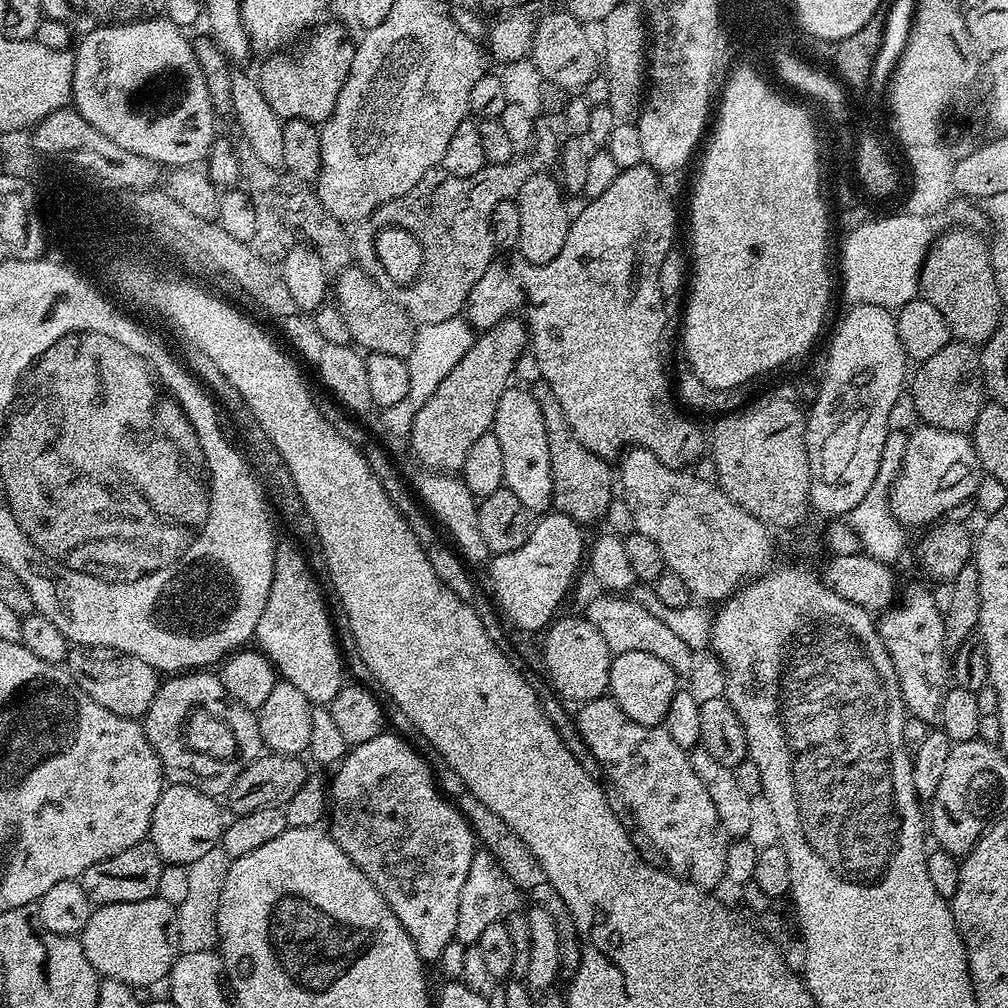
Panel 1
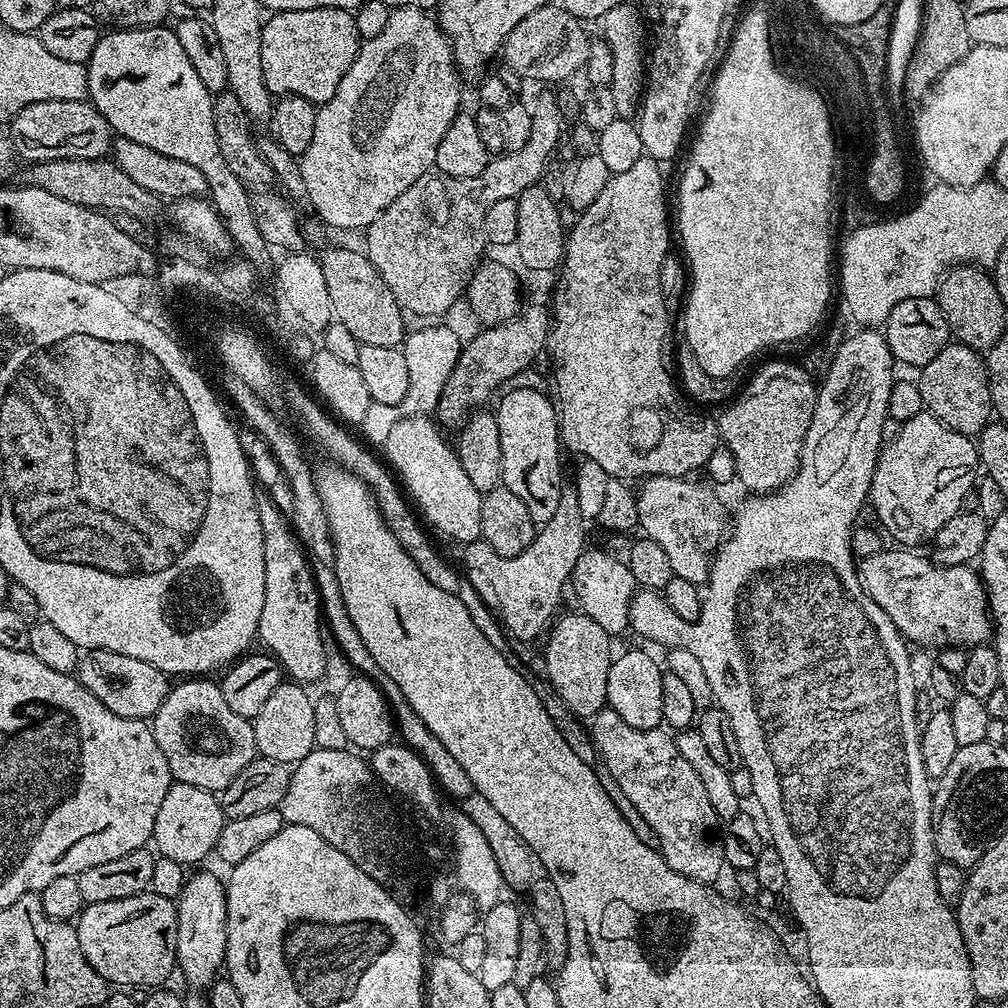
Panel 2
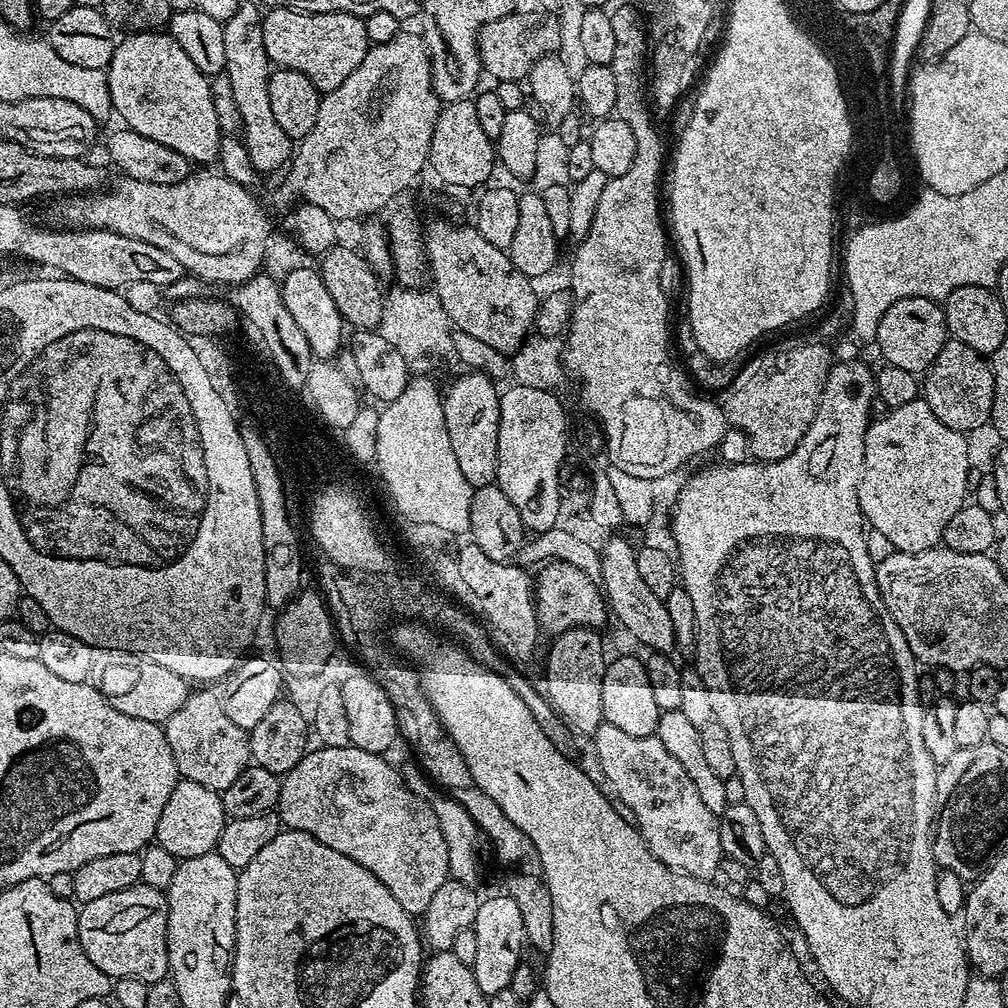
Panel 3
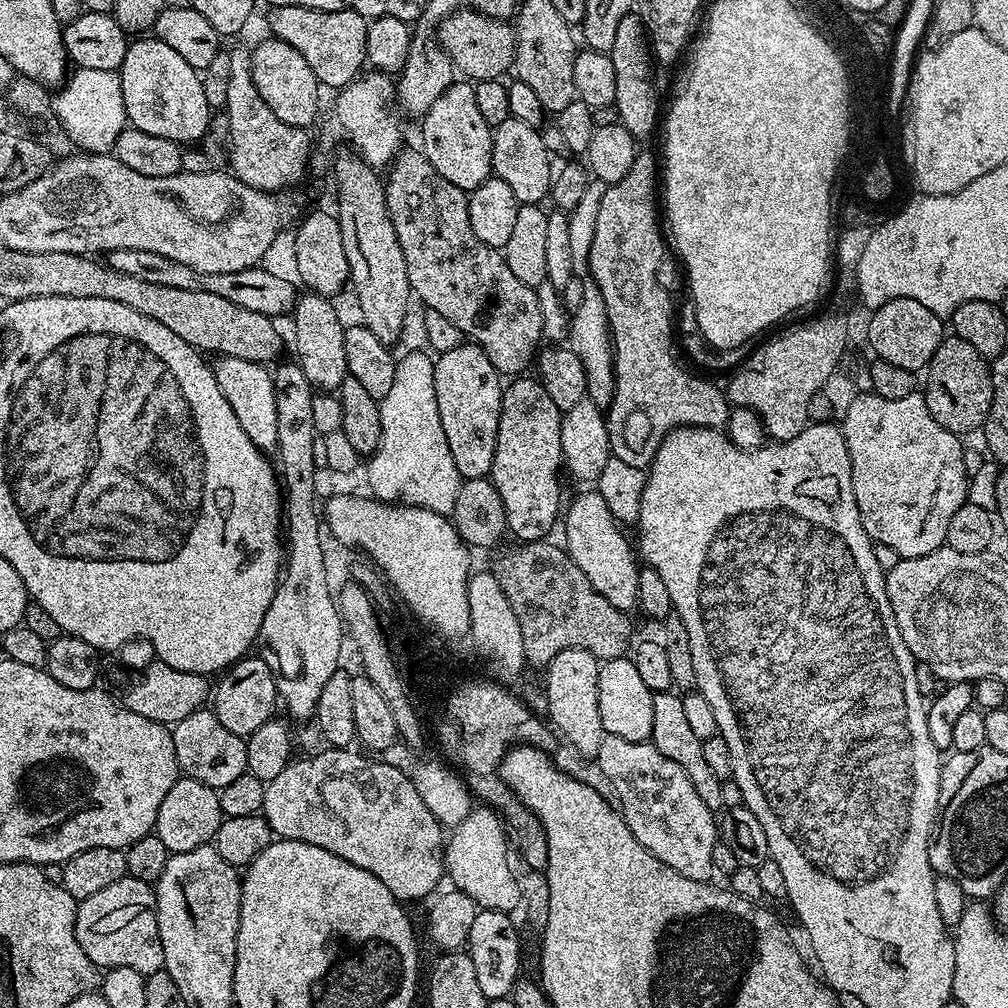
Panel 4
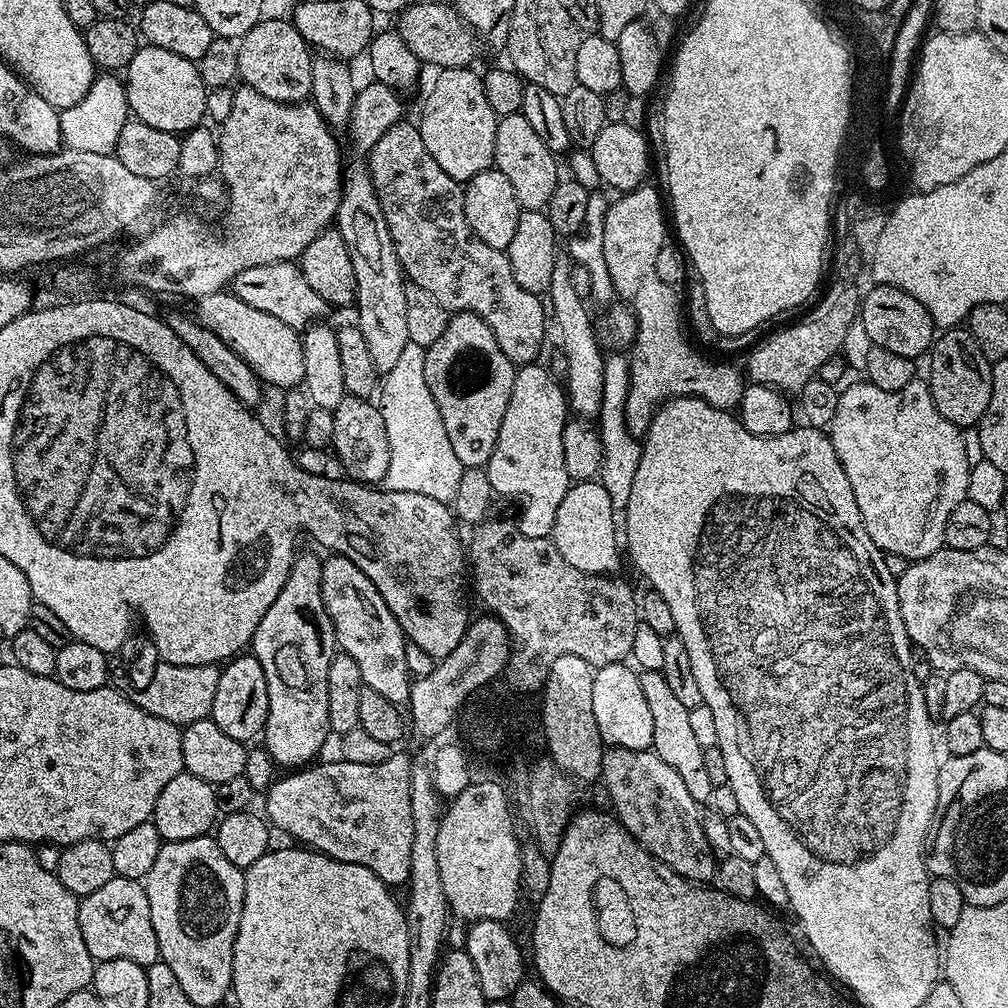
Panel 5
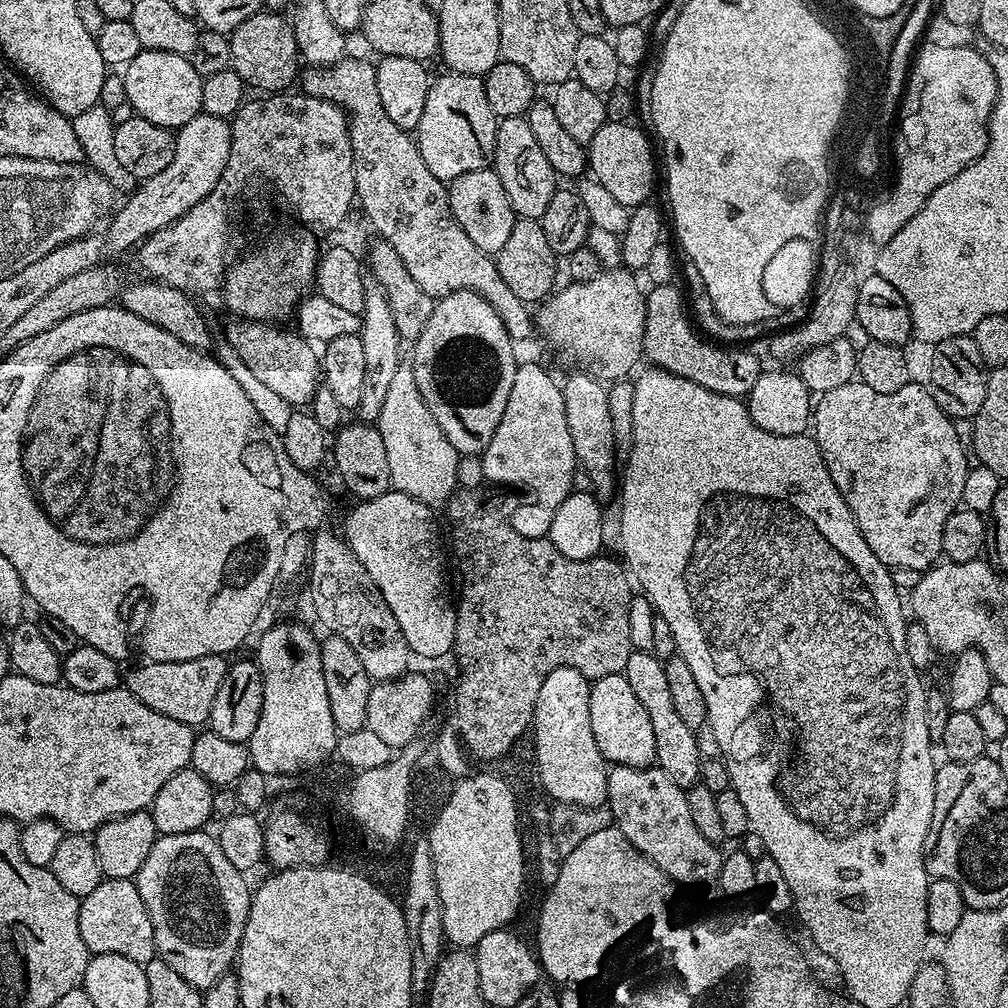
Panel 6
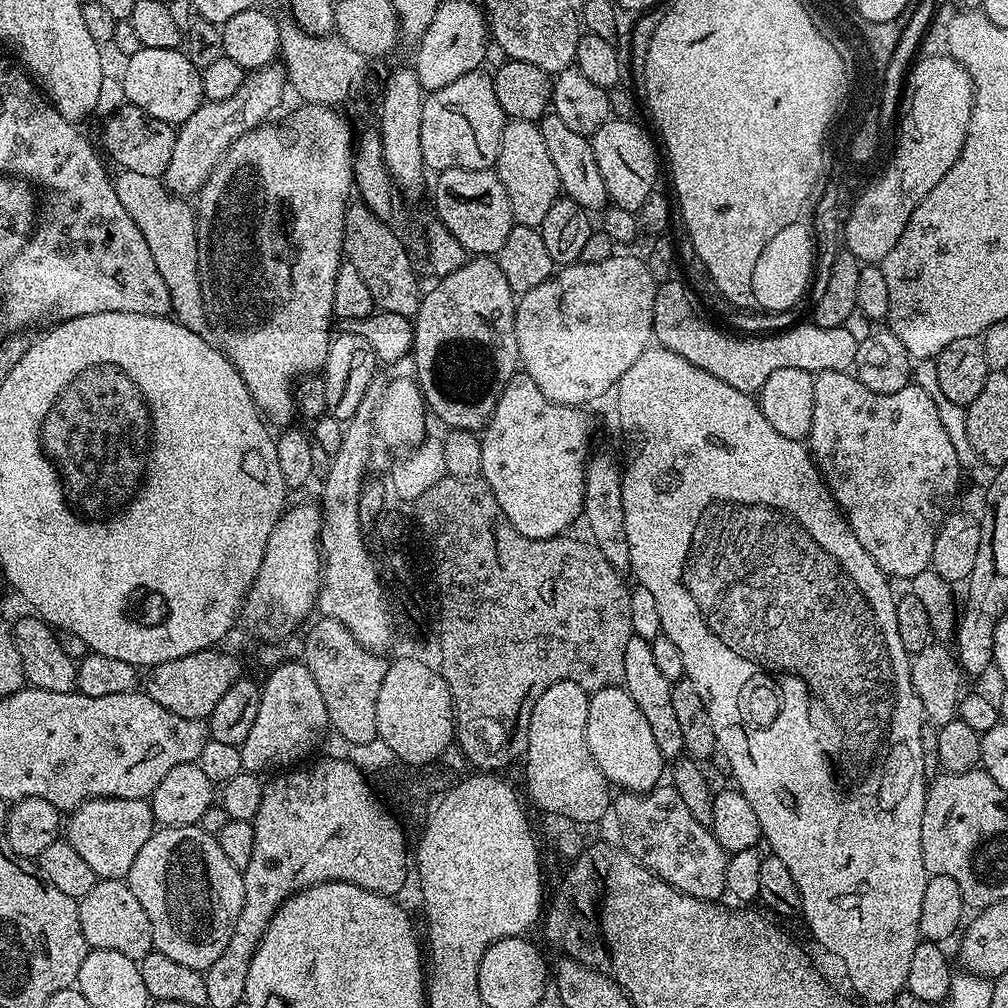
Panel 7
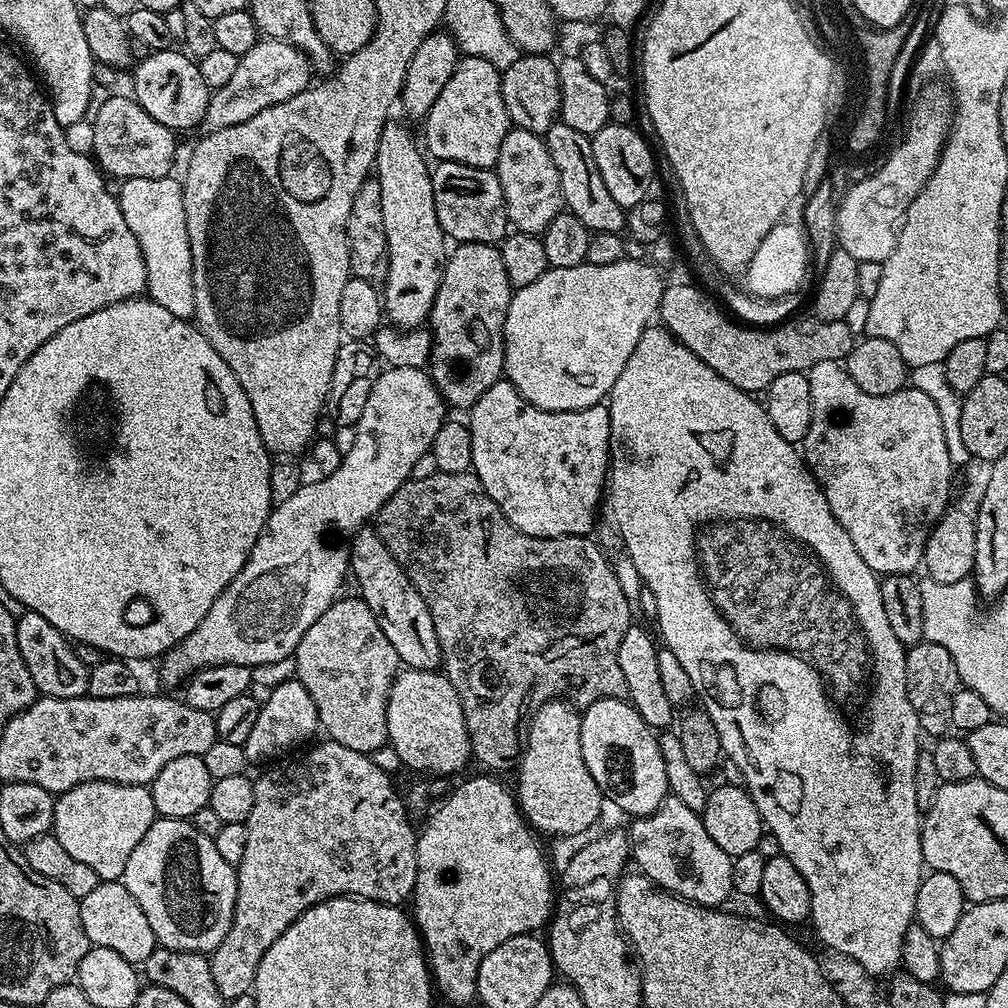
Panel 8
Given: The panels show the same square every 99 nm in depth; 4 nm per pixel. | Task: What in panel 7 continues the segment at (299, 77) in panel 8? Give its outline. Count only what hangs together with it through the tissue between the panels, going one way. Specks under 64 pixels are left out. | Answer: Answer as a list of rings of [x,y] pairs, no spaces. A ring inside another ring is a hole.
[[[279,63],[267,64],[265,68],[257,68],[245,75],[242,86],[231,98],[222,102],[207,101],[186,118],[184,124],[176,128],[174,154],[170,154],[170,166],[166,166],[162,181],[164,187],[174,196],[192,198],[199,193],[201,186],[210,178],[214,166],[230,150],[230,146],[242,134],[259,128],[269,119],[268,116],[284,100],[286,93],[286,77]]]

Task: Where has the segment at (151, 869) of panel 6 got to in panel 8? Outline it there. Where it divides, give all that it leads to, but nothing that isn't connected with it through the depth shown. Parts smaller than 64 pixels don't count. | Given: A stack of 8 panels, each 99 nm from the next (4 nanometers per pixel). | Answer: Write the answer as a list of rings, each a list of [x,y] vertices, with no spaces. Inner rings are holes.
[[[156,819],[150,830],[146,830],[142,842],[134,846],[126,862],[122,883],[126,890],[130,890],[134,902],[142,906],[142,914],[146,914],[146,919],[150,921],[150,930],[154,930],[159,947],[211,954],[230,930],[236,905],[235,867],[226,862],[222,854],[218,854],[215,839],[198,834],[198,830],[188,820]]]

